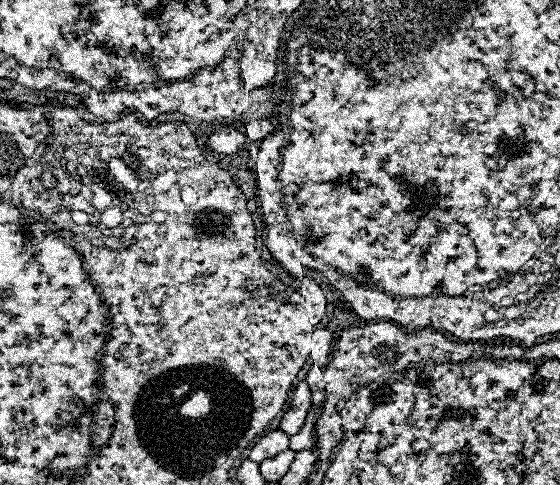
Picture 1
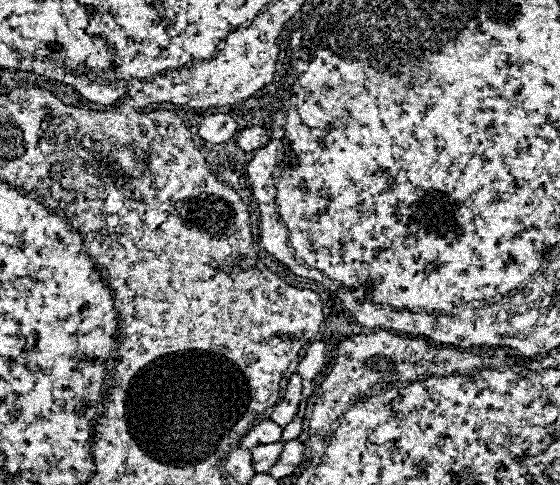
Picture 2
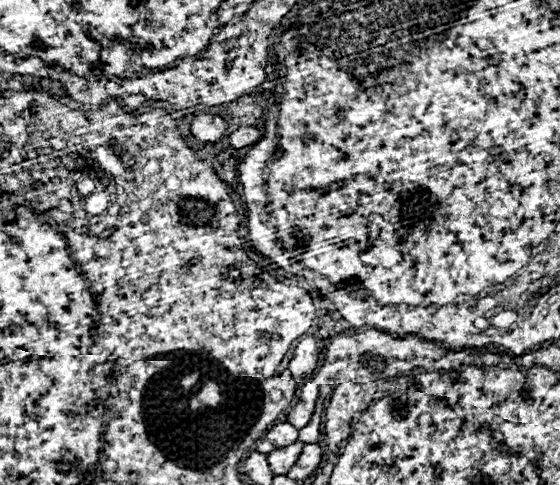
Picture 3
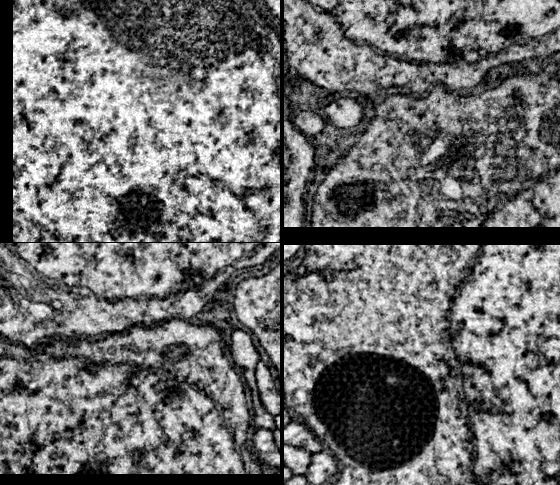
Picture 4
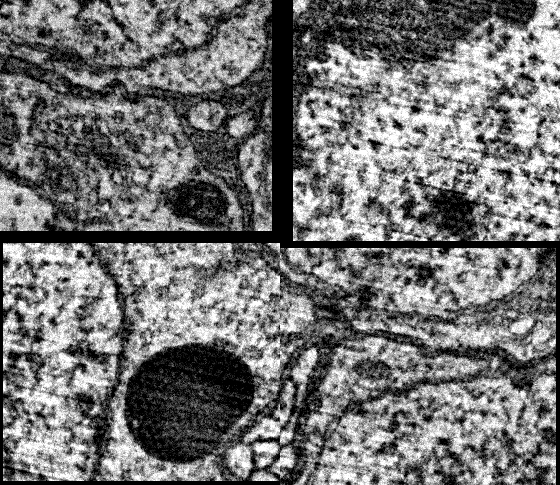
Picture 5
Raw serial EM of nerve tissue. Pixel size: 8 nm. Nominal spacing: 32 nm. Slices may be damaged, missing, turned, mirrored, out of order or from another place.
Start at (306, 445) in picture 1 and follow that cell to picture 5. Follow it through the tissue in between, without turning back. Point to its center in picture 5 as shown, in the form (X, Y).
(287, 436)

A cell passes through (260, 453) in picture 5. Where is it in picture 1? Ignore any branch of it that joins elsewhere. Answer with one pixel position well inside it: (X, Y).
(273, 469)

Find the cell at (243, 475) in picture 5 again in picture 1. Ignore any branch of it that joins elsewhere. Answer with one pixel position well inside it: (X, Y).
(249, 474)

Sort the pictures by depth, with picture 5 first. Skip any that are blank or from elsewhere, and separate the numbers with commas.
5, 2, 4, 3, 1

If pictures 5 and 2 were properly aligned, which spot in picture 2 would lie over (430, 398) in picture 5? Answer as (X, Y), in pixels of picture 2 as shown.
(435, 393)

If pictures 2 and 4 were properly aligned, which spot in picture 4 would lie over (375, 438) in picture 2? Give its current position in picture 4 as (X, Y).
(183, 427)

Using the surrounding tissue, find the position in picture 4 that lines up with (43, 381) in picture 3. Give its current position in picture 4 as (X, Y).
(533, 381)

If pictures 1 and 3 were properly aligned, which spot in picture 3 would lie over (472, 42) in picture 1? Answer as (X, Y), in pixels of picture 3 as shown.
(462, 50)

